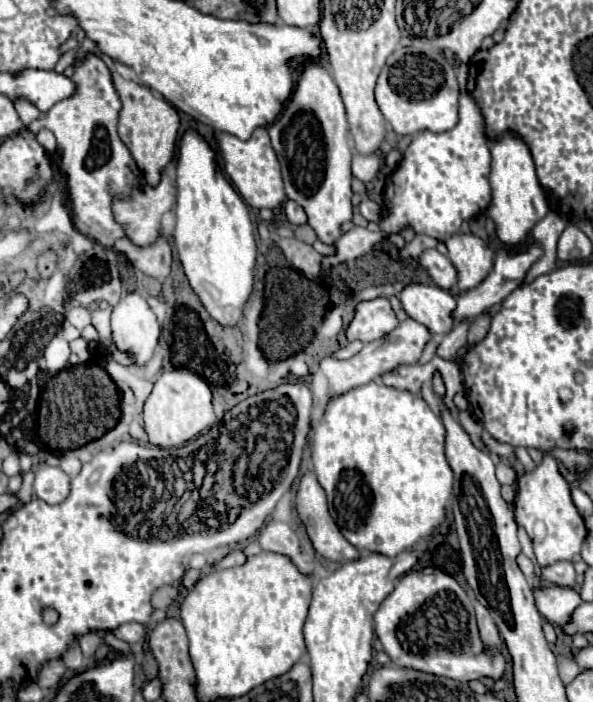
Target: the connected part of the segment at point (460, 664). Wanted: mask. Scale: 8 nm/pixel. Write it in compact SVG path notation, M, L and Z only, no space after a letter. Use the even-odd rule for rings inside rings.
M439 568L411 570L397 580L393 592L381 602L373 616L375 632L395 666L405 666L459 682L491 676L499 680L505 672L505 658L493 650L493 658L483 652L477 632L473 604L459 582Z

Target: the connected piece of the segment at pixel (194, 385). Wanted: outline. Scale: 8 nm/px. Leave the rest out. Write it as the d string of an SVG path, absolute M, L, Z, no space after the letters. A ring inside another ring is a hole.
M171 370L161 374L161 378L153 386L153 392L145 400L143 422L151 444L161 448L183 446L187 440L217 423L209 386L189 370Z

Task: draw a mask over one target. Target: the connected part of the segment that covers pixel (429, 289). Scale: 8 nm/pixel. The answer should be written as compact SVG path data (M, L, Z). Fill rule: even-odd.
M409 284L401 290L399 300L407 316L425 324L435 336L445 336L455 326L451 318L455 296L435 284Z

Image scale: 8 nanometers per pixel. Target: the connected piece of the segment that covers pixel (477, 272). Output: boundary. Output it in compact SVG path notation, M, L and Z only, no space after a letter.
M455 234L445 240L447 256L459 272L457 290L467 292L475 288L493 268L493 250L475 234Z

